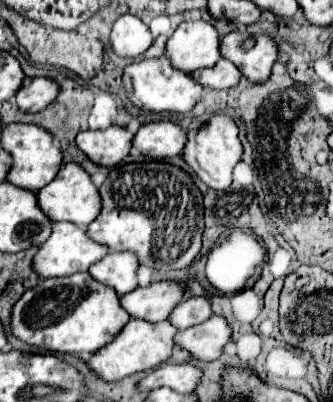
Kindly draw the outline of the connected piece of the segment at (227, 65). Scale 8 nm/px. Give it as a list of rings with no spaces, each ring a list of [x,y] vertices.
[[[221,58],[213,68],[201,68],[197,72],[193,72],[193,78],[197,82],[201,82],[205,88],[223,90],[223,88],[235,86],[241,78],[241,72],[233,62]]]

